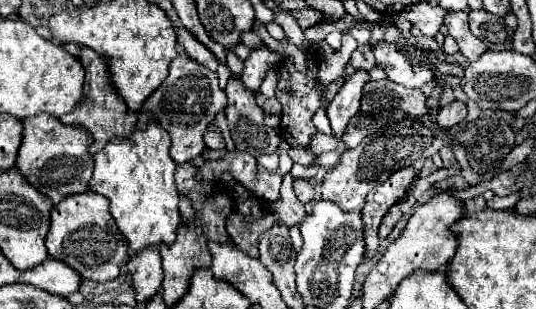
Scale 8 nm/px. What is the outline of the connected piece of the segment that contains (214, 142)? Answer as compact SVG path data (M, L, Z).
M208 127L208 135L204 139L206 139L208 149L222 149L224 147L222 135L220 135L220 131L216 127Z

